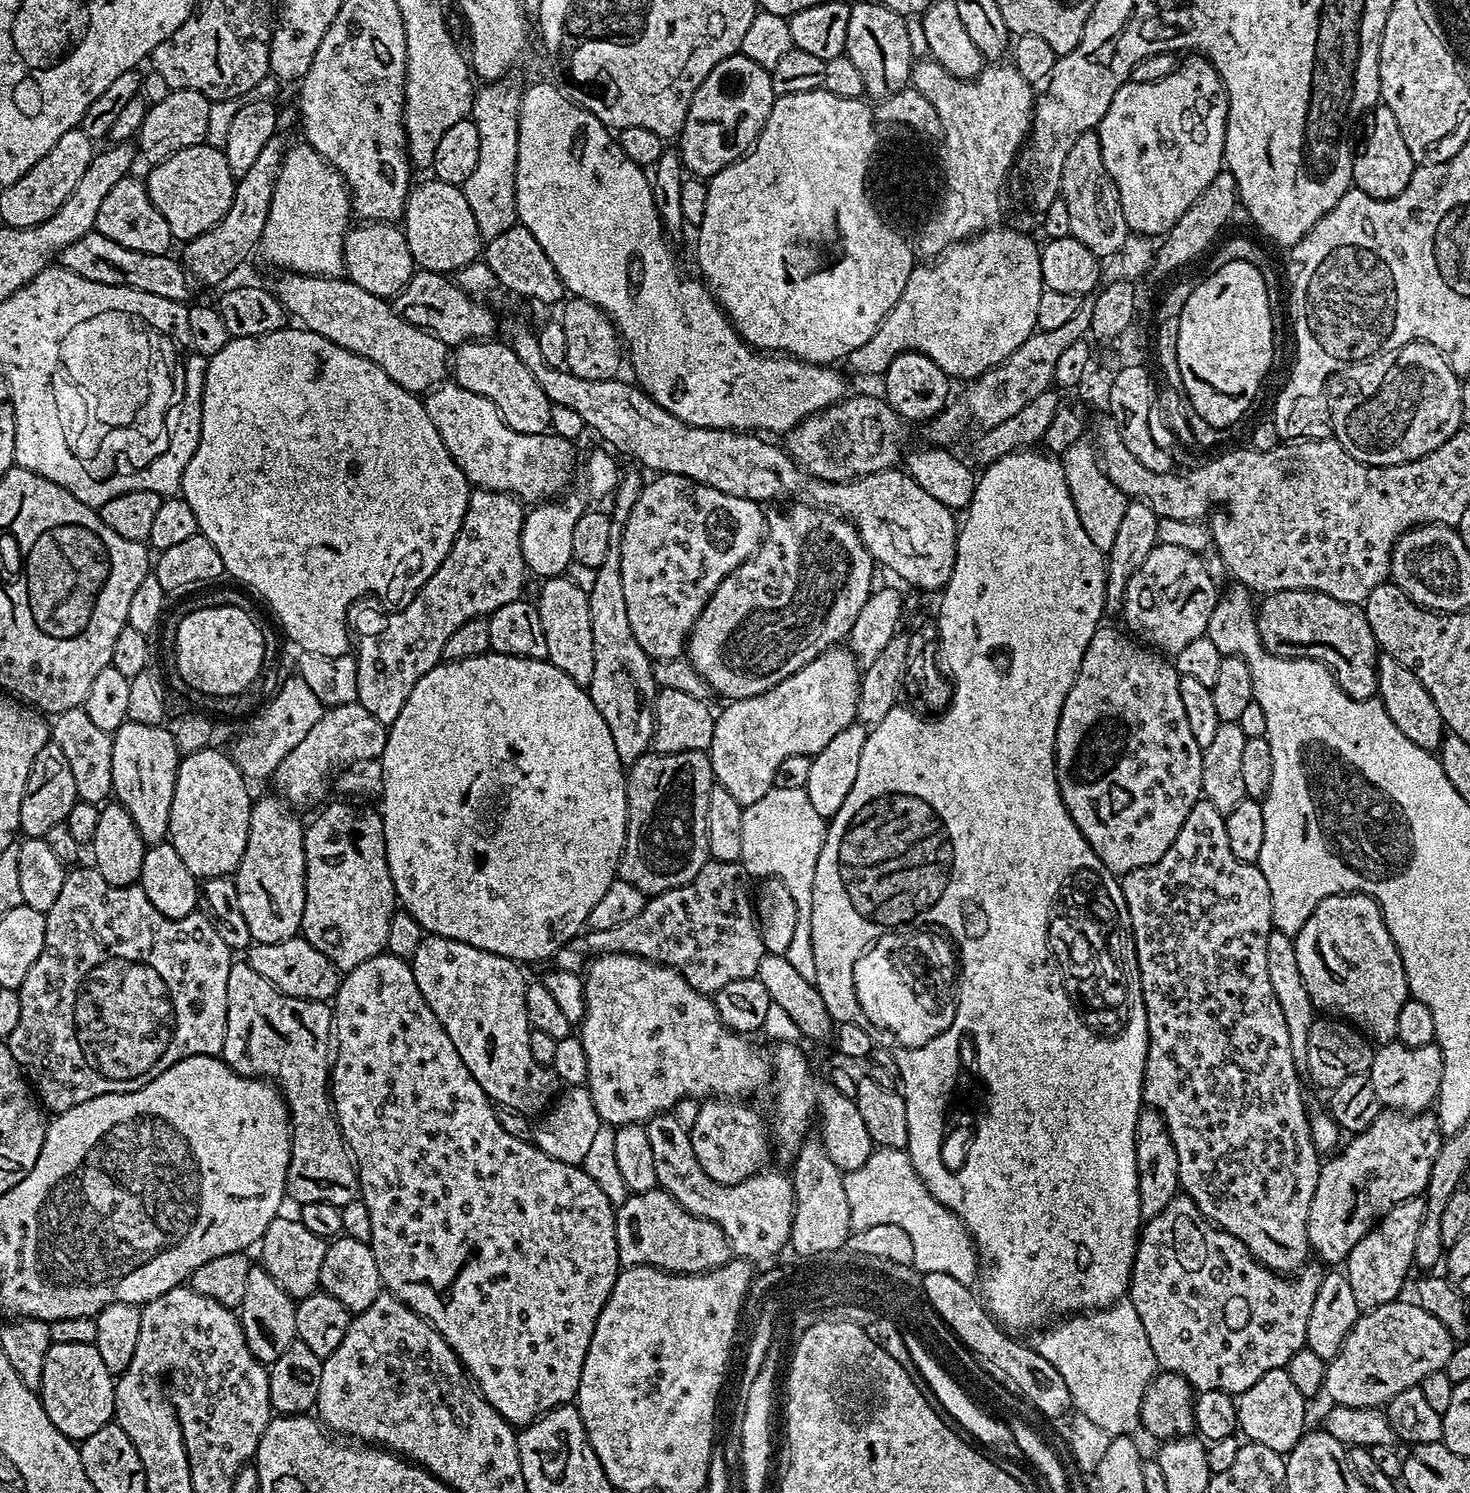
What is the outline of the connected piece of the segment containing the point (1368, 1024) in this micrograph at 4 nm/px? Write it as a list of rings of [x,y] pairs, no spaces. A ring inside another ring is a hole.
[[[1345,894],[1328,896],[1310,914],[1310,918],[1295,937],[1298,954],[1298,970],[1302,970],[1302,982],[1306,982],[1306,994],[1310,994],[1313,1009],[1331,1014],[1367,1034],[1376,1042],[1396,1040],[1398,1013],[1410,998],[1408,979],[1402,966],[1402,958],[1390,938],[1388,923],[1380,905],[1370,896]]]

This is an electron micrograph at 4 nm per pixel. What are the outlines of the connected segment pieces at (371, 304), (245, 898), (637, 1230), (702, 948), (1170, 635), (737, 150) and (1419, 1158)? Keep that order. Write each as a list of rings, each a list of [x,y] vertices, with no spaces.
[[[284,270],[279,273],[270,290],[279,298],[285,313],[297,316],[309,332],[322,334],[330,342],[370,358],[398,386],[408,392],[427,393],[437,387],[450,372],[450,348],[432,332],[414,326],[396,315],[393,305],[383,296],[362,290],[352,280],[334,276],[305,276],[303,272]]]
[[[272,796],[261,800],[259,797],[253,803],[246,850],[234,873],[246,926],[250,926],[252,939],[258,944],[293,939],[294,934],[301,931],[304,913],[305,825],[300,824],[296,817],[299,815],[283,799]]]
[[[659,1186],[631,1193],[628,1201],[616,1208],[616,1241],[624,1268],[645,1264],[664,1272],[709,1272],[734,1256],[726,1234],[717,1224],[690,1214]]]
[[[709,859],[704,869],[686,888],[675,888],[660,896],[651,897],[636,918],[609,932],[589,931],[588,940],[580,948],[565,946],[556,953],[554,964],[557,969],[579,973],[585,967],[584,952],[593,948],[593,953],[625,952],[631,956],[641,956],[656,964],[675,968],[694,986],[694,990],[705,994],[714,994],[730,982],[750,980],[756,976],[758,966],[765,956],[764,943],[760,937],[760,925],[754,915],[754,884],[748,872],[740,862],[718,861]]]
[[[1163,542],[1157,543],[1156,548],[1150,550],[1146,562],[1142,562],[1142,566],[1128,580],[1128,586],[1124,591],[1122,617],[1124,616],[1125,622],[1128,623],[1127,631],[1137,641],[1161,653],[1175,654],[1178,650],[1182,650],[1182,646],[1194,642],[1194,638],[1207,633],[1208,623],[1214,614],[1214,606],[1218,599],[1218,588],[1216,592],[1216,584],[1212,581],[1207,566],[1199,559],[1201,557],[1195,552]]]
[[[735,55],[718,62],[698,86],[686,114],[684,129],[678,137],[678,151],[684,167],[691,175],[711,178],[730,166],[760,137],[762,126],[772,109],[777,89],[772,89],[773,73],[750,62],[745,56]]]
[[[1381,1110],[1368,1128],[1355,1133],[1352,1140],[1333,1160],[1325,1159],[1320,1165],[1318,1186],[1314,1190],[1314,1202],[1310,1202],[1308,1219],[1308,1243],[1328,1263],[1336,1266],[1347,1261],[1350,1250],[1394,1206],[1403,1200],[1417,1199],[1431,1184],[1436,1171],[1436,1159],[1440,1153],[1442,1137],[1440,1127],[1432,1114],[1405,1114],[1395,1110]]]

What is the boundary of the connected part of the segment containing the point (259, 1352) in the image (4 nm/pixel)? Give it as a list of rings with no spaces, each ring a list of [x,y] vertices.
[[[252,1266],[246,1278],[246,1290],[238,1307],[238,1319],[250,1354],[261,1364],[270,1366],[296,1340],[294,1310],[296,1301],[288,1296],[263,1267]]]

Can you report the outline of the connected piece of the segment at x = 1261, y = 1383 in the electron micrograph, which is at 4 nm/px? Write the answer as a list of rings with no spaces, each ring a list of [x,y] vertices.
[[[1287,1368],[1270,1370],[1266,1374],[1262,1374],[1262,1378],[1258,1378],[1258,1382],[1254,1382],[1254,1386],[1239,1393],[1236,1400],[1236,1422],[1239,1431],[1251,1443],[1270,1446],[1270,1450],[1287,1454],[1304,1437],[1306,1431],[1304,1404],[1306,1404],[1306,1397],[1298,1394],[1294,1382],[1290,1382]]]

